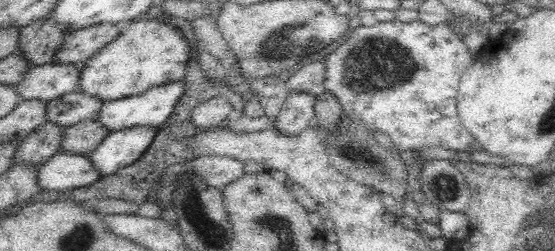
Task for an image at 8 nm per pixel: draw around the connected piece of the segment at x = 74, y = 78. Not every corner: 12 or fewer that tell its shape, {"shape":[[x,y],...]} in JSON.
{"shape":[[81,64],[33,66],[16,84],[20,101],[77,91]]}

